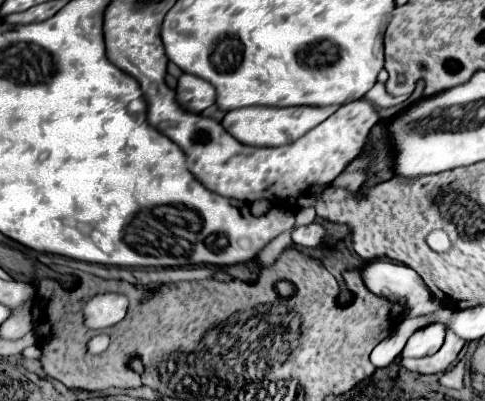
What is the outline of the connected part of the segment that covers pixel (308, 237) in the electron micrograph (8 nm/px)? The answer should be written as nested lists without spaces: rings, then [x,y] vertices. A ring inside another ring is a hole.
[[[311,223],[293,231],[293,243],[299,247],[317,247],[323,243],[323,235],[325,229],[317,223]]]

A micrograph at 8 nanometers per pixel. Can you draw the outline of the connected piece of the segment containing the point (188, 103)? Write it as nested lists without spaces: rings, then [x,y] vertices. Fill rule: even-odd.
[[[183,73],[179,77],[175,91],[177,91],[179,105],[183,105],[183,109],[191,113],[201,113],[203,109],[211,107],[217,97],[215,89],[207,81],[201,81],[199,77],[189,75],[189,73]]]

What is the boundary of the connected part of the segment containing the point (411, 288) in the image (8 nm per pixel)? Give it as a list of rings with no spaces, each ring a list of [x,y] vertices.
[[[373,261],[363,269],[365,285],[389,301],[409,307],[409,315],[425,315],[441,309],[437,297],[427,289],[417,271],[393,261]]]

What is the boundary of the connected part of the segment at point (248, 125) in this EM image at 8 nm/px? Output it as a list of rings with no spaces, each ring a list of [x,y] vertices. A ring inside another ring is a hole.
[[[329,105],[329,107],[241,107],[241,109],[229,111],[221,123],[233,137],[237,137],[237,141],[245,145],[279,147],[279,145],[287,145],[303,137],[311,127],[317,127],[337,109],[339,109],[337,105]]]

